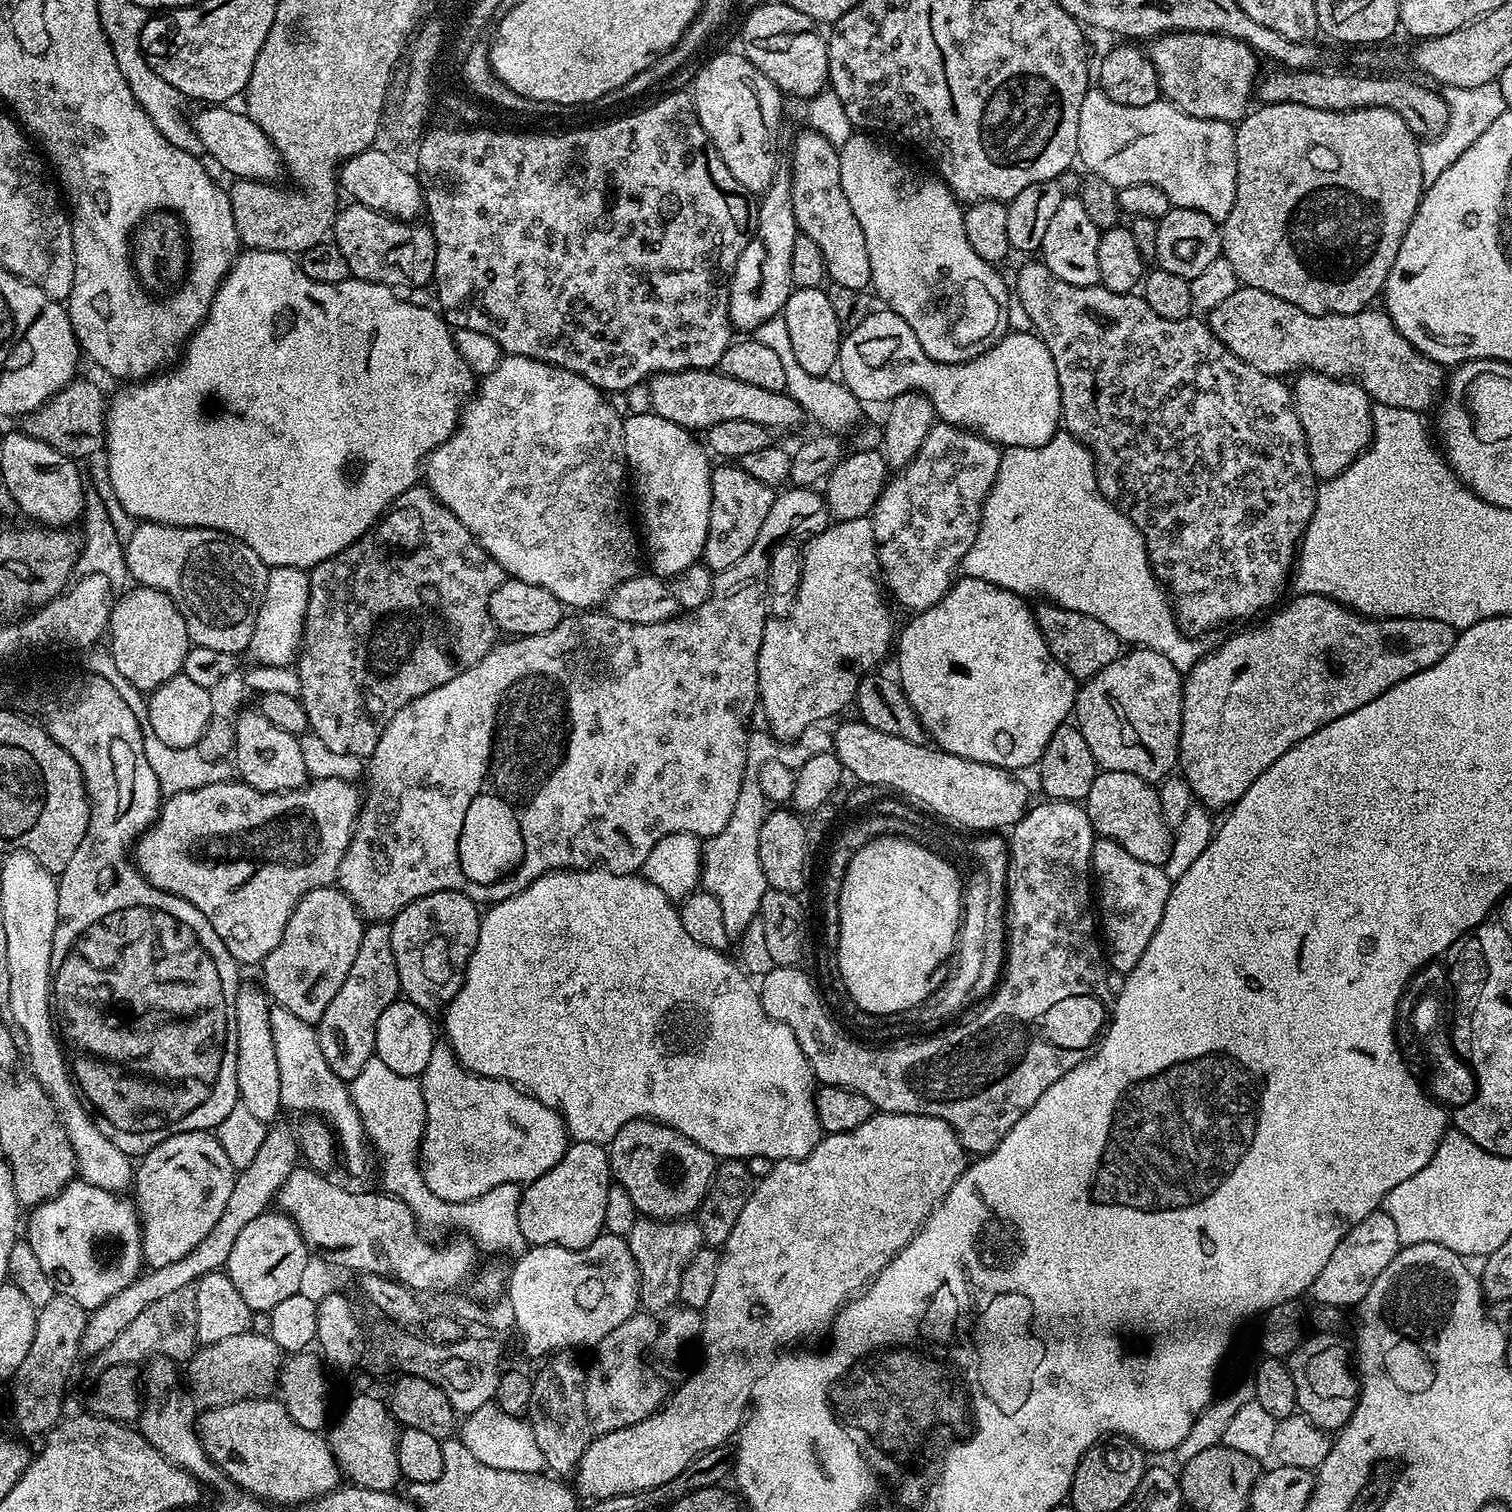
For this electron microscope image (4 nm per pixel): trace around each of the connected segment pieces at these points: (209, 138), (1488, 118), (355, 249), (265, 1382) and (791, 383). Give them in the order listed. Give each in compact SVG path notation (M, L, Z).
M204 106L201 109L196 117L194 115L191 117L192 131L198 134L204 152L216 159L218 167L225 168L232 175L232 178L265 182L279 181L280 172L282 176L282 161L278 150L270 142L270 138L266 138L266 134L262 134L260 127L247 114L243 111L235 112L232 106Z
M1496 82L1482 86L1444 88L1442 95L1448 107L1446 126L1441 132L1425 139L1420 146L1422 178L1425 185L1433 184L1438 178L1438 174L1442 174L1442 170L1454 166L1454 162L1458 162L1458 158L1462 158L1462 154L1466 150L1470 150L1470 146L1474 146L1474 142L1478 142L1478 138L1482 138L1482 134L1486 134L1487 128L1495 120L1502 118L1502 114L1510 106L1506 102L1506 98L1502 98L1502 90L1499 83Z
M348 202L343 208L344 205L337 211L330 236L342 250L355 279L385 284L393 290L433 283L436 243L427 223L395 220L385 212L375 212L355 202Z
M251 1330L242 1334L234 1334L234 1338L222 1338L222 1342L203 1345L193 1355L190 1361L192 1367L192 1388L195 1399L199 1401L205 1409L217 1408L233 1404L239 1400L250 1400L253 1398L264 1398L276 1384L276 1375L282 1372L282 1353L271 1336L254 1334Z
M783 315L770 318L766 322L762 322L762 326L758 326L754 330L754 338L758 342L762 342L762 346L766 346L769 350L774 350L774 354L782 362L786 373L786 382L783 387L789 396L793 396L798 402L798 406L803 410L805 417L817 420L821 424L825 433L843 434L847 428L852 428L860 420L860 409L862 403L858 397L850 392L846 385L839 379L830 380L827 375L815 376L807 370L802 370L802 366L798 364L797 357L794 355L793 347L790 342L789 331L786 330L786 322Z

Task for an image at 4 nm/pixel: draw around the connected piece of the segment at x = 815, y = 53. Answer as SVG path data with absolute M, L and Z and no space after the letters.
M782 2L760 4L745 18L744 25L740 28L738 48L749 62L758 66L758 70L762 70L762 74L766 74L766 78L770 78L770 82L776 84L781 93L788 95L789 92L792 96L811 98L817 96L819 92L825 91L828 84L828 41L823 35L819 36L816 33L816 28L817 25L810 17Z

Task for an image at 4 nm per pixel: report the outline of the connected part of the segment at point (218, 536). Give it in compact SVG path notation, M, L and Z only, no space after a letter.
M140 522L123 547L129 577L137 585L162 590L172 599L186 622L188 638L193 645L210 647L225 654L239 654L247 649L263 604L269 573L268 565L250 550L250 546L216 528L179 528Z

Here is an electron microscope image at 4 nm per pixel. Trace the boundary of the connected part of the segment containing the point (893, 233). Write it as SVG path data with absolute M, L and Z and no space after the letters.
M854 134L845 144L839 145L840 153L840 173L842 174L842 191L846 193L846 202L850 202L850 210L854 210L854 218L858 218L858 226L862 226L862 234L866 234L866 254L870 254L870 274L872 282L871 291L878 297L885 309L893 312L902 318L910 329L914 330L914 335L918 338L927 356L932 360L940 363L962 364L968 360L980 356L983 352L988 351L997 339L996 331L1003 325L1006 320L1006 309L1010 299L1010 288L1004 285L1004 280L999 276L997 269L988 264L978 254L974 254L970 241L966 238L966 226L964 225L964 208L961 201L956 199L943 180L935 174L927 176L924 172L915 172L910 165L904 160L899 160L886 145L883 139L877 138L872 134Z

